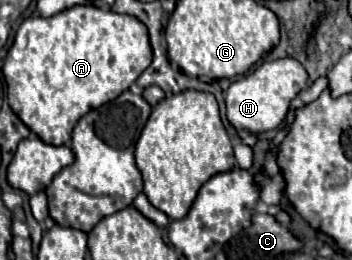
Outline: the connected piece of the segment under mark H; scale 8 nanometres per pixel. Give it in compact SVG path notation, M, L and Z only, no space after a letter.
M290 56L260 64L252 74L248 74L248 76L230 84L230 88L226 92L228 122L238 132L248 130L252 134L268 132L268 130L278 128L286 118L290 100L306 86L306 82L308 82L306 70L302 68L302 64L298 64L298 60L294 60Z

